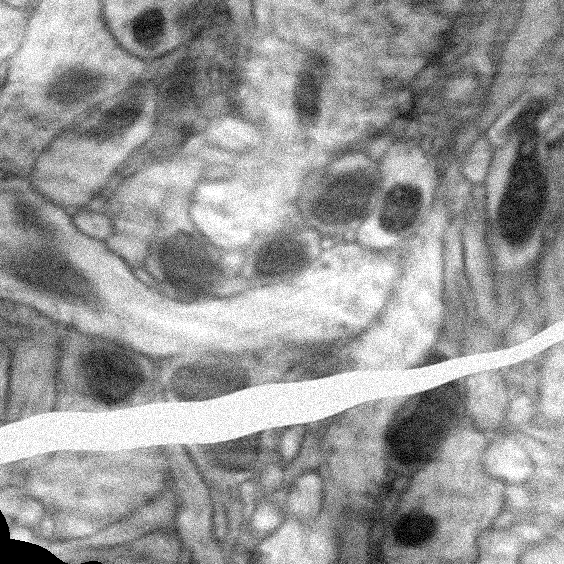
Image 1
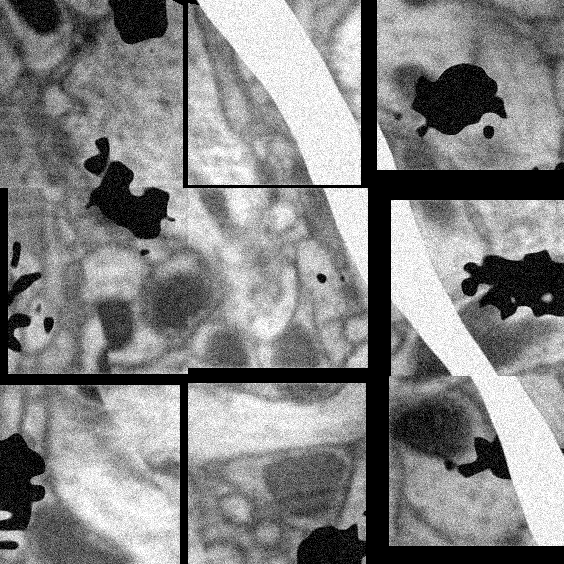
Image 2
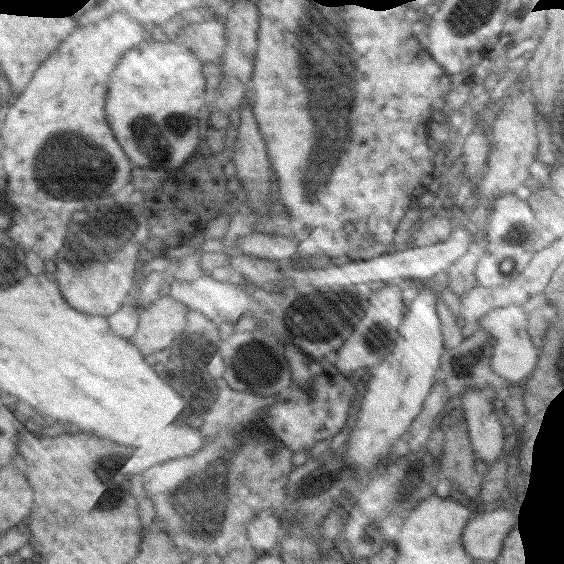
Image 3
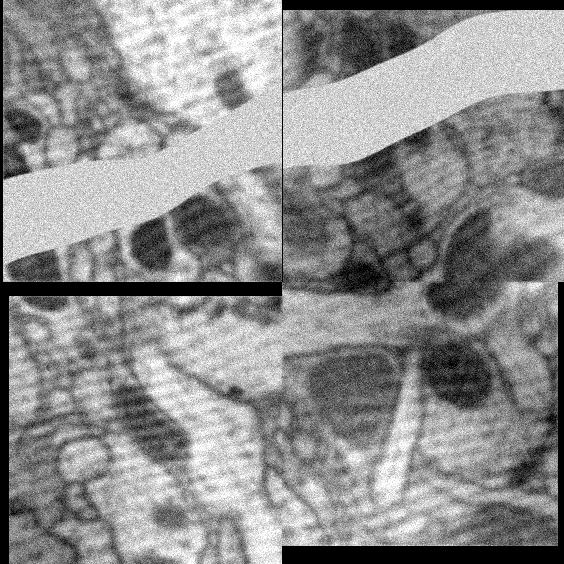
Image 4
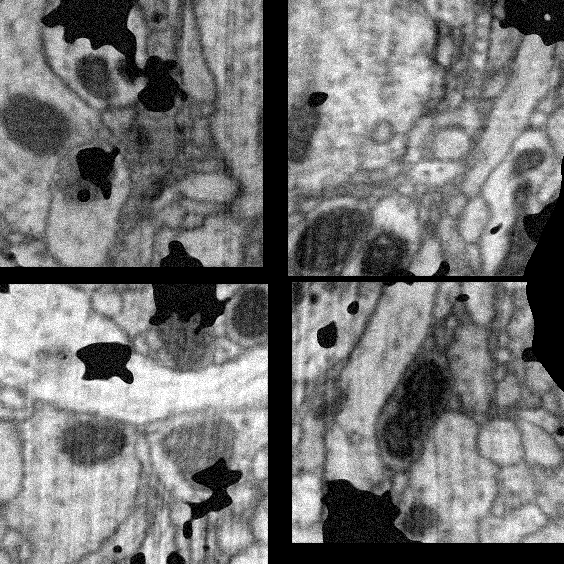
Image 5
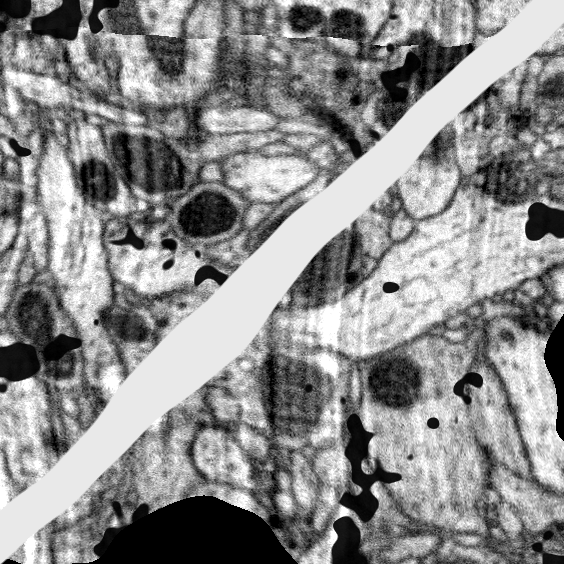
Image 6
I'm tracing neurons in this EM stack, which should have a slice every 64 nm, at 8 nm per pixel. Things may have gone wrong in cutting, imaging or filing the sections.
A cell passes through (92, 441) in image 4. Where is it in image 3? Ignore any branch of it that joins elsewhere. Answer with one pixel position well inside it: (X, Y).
(482, 537)

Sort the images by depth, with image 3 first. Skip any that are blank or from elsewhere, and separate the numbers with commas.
3, 6, 5, 1, 2, 4

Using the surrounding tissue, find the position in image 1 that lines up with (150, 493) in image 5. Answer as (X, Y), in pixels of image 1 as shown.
(186, 470)

